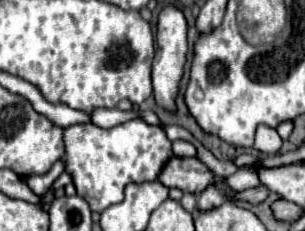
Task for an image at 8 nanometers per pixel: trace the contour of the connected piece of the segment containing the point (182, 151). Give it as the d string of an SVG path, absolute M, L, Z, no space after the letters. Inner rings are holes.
M172 141L172 153L184 157L196 157L196 149L188 141Z

